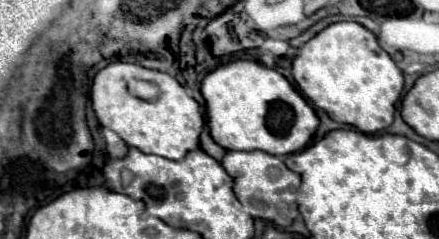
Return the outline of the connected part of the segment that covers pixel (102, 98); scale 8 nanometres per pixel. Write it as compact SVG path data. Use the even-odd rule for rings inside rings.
M116 60L96 72L90 98L98 122L118 132L128 146L134 146L144 154L156 154L168 160L182 160L190 150L196 150L200 144L200 132L205 125L201 107L192 96L186 94L182 84L170 74ZM130 78L156 82L162 92L160 98L156 102L144 102L132 96L126 88Z

